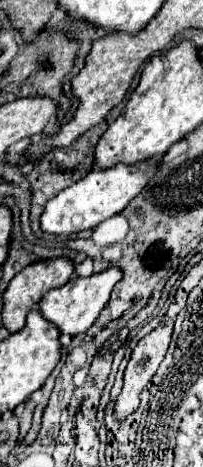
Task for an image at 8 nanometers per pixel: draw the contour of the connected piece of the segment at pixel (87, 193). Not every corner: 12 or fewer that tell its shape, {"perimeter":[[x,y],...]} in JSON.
{"perimeter":[[160,158],[92,170],[40,216],[50,234],[96,228],[120,214]]}

